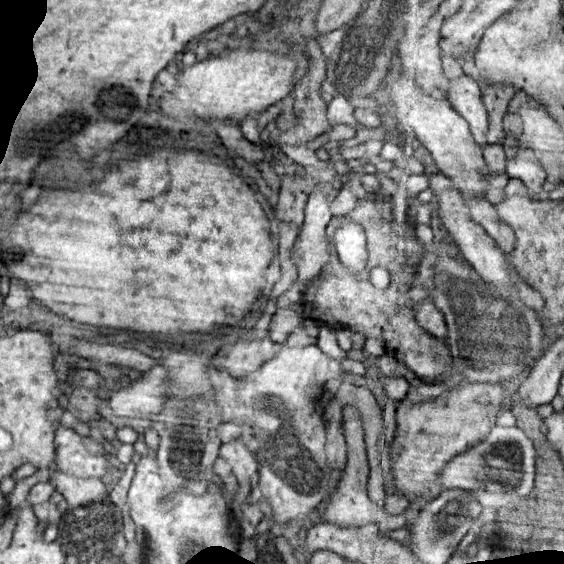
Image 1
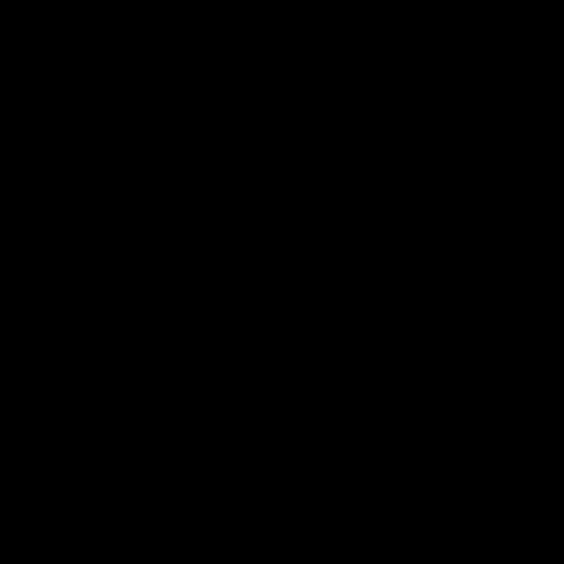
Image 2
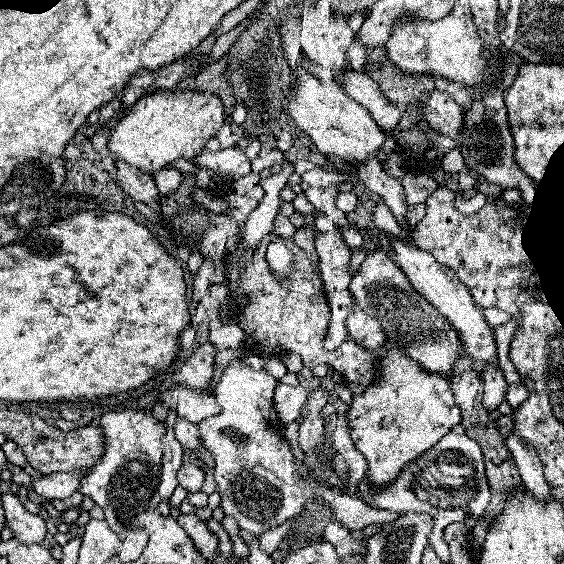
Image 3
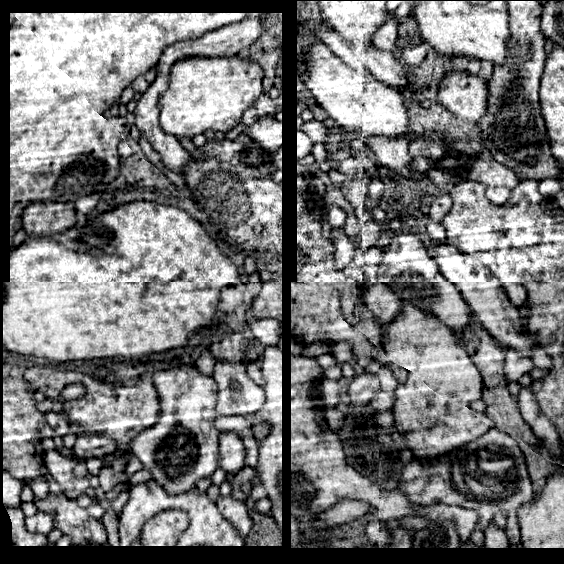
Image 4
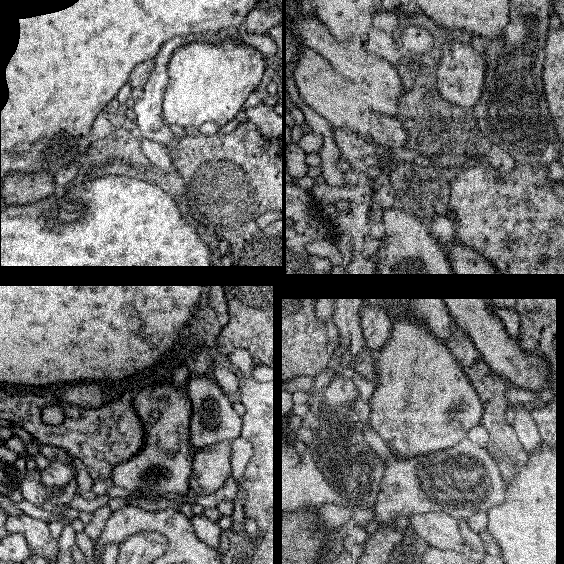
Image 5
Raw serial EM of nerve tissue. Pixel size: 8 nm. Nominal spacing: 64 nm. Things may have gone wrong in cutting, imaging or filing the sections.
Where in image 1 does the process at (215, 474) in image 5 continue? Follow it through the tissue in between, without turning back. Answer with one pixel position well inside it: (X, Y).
(244, 466)

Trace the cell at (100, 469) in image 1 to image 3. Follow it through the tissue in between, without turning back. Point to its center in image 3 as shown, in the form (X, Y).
(30, 529)

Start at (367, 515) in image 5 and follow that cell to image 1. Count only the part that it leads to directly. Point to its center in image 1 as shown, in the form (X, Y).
(277, 409)

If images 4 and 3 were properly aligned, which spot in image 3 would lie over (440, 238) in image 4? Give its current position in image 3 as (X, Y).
(410, 247)

